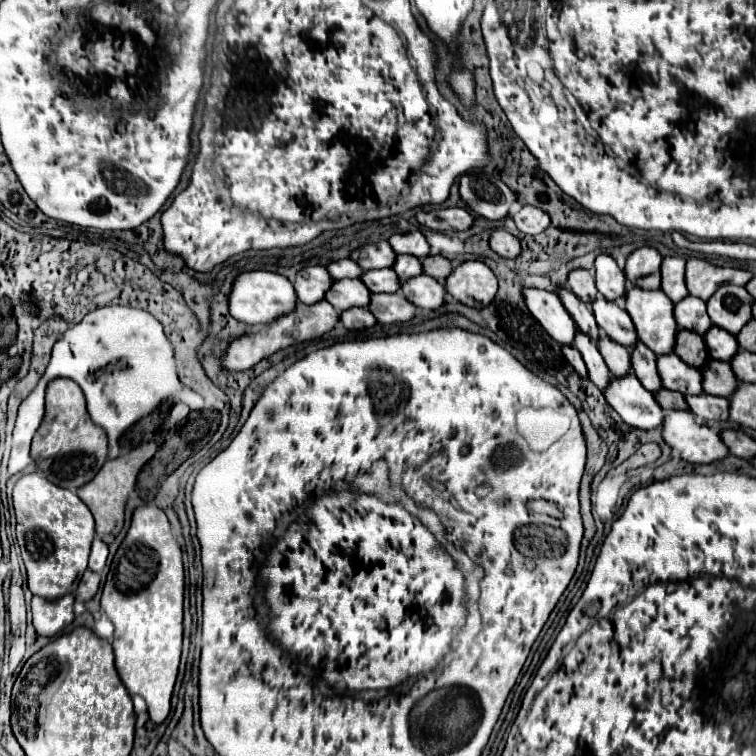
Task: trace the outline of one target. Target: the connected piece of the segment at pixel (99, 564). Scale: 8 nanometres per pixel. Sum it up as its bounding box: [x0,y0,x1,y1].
[89,538,107,572]

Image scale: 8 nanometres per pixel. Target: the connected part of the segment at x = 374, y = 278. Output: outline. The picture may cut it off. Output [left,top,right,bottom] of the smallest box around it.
[361,268,401,292]

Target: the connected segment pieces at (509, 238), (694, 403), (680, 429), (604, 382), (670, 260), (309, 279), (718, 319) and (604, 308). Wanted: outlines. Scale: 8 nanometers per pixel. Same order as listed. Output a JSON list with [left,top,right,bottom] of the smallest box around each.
[[489,230,521,258],[687,394,729,420],[663,410,729,464],[573,332,611,392],[661,256,689,304],[295,266,335,304],[707,284,755,334],[593,298,637,348]]

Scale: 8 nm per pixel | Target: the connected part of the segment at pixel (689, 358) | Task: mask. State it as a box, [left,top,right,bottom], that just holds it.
[675,330,711,368]

